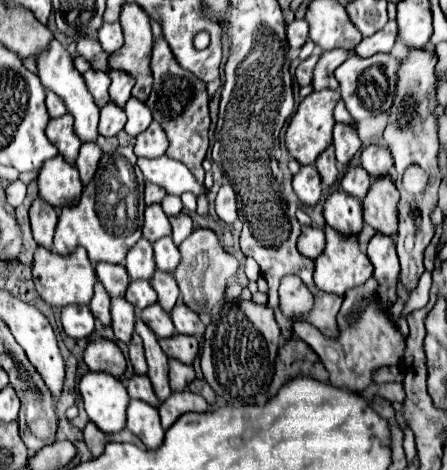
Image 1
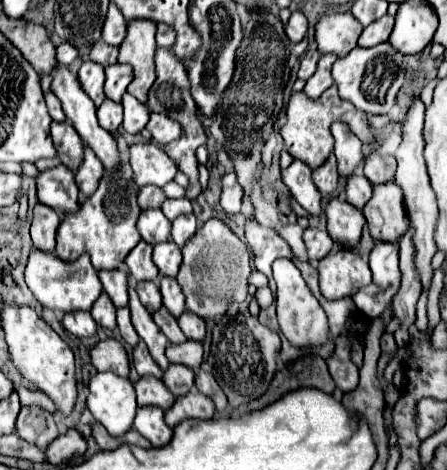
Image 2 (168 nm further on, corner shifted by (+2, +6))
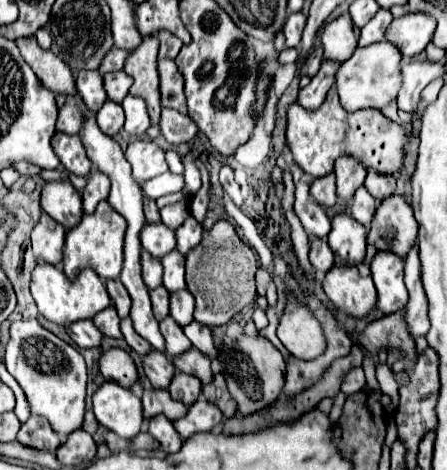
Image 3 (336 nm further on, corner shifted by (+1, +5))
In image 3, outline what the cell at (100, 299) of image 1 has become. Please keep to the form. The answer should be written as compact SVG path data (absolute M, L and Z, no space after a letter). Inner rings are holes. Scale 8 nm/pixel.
M107 307L107 309L99 311L99 315L95 315L93 323L107 337L121 337L121 331L119 331L119 315L117 315L115 307Z

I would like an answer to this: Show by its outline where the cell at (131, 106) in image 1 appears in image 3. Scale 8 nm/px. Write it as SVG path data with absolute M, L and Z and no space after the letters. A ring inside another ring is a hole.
M127 95L123 99L123 109L125 109L125 131L131 137L143 137L145 131L149 129L149 113L145 109L145 101L133 95Z

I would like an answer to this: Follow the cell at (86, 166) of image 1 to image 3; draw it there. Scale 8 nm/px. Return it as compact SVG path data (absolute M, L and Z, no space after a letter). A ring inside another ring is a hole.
M93 167L89 171L89 175L87 175L87 185L85 185L81 195L83 195L85 213L95 211L97 203L101 199L107 199L107 195L109 195L109 179L107 179L107 175L103 175L101 171L95 171L95 167Z

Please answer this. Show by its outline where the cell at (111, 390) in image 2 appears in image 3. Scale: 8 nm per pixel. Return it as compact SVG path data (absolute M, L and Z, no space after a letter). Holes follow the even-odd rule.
M105 381L95 391L93 413L103 427L115 431L123 439L133 439L141 431L141 401L131 389L119 387L115 381Z

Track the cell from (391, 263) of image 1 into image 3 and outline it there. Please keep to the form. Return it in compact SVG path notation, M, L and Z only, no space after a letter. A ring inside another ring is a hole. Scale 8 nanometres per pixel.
M377 251L371 261L371 277L377 287L379 311L395 313L407 303L407 289L403 283L403 259L391 251Z

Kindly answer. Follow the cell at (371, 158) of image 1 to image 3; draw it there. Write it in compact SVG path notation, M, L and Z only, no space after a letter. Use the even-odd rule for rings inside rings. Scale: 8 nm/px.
M369 169L367 179L365 179L365 187L377 201L381 201L381 199L395 193L395 175L379 175L379 171Z

